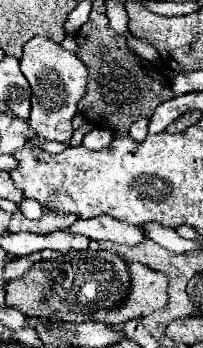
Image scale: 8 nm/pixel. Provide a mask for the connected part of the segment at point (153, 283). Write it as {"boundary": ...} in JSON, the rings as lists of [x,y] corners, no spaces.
{"boundary":[[[141,263],[129,265],[131,273],[131,287],[125,295],[125,299],[119,303],[119,307],[113,307],[109,311],[93,311],[93,313],[55,313],[49,321],[105,321],[105,323],[125,323],[135,317],[151,315],[153,311],[159,311],[167,303],[167,279],[165,275],[151,271],[149,267],[143,267]]]}

